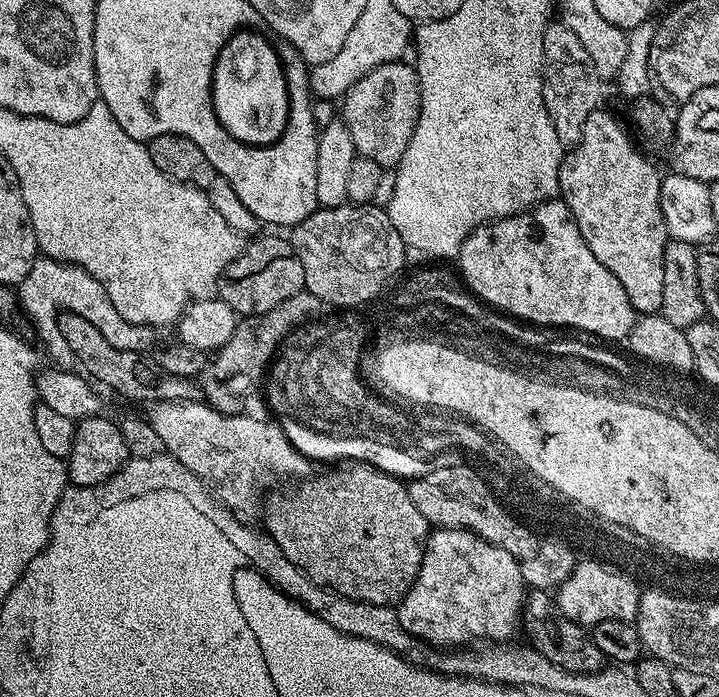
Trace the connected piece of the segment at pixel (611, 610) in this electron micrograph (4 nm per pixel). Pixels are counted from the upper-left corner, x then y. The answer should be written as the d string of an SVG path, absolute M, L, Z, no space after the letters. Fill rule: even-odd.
M581 559L574 566L570 578L566 578L566 582L562 582L560 587L555 589L554 607L566 618L585 626L606 622L606 618L635 621L641 591L639 583L630 577L622 578L621 575L615 575L608 565L599 559Z

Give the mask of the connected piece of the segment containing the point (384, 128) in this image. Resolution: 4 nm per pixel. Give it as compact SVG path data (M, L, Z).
M404 63L380 64L342 97L342 119L350 130L350 138L354 138L357 153L385 166L400 163L410 138L414 138L414 126L418 126L420 83L415 67Z

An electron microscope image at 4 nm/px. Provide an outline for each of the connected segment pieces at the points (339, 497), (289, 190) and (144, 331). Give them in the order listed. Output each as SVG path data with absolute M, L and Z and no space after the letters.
M348 462L343 466L345 468L336 468L318 477L305 488L273 491L262 508L267 539L276 543L282 554L319 588L329 588L339 596L367 604L399 605L418 578L424 543L430 535L428 520L422 518L418 506L410 502L408 484L403 479L368 463Z
M298 114L298 120L289 119L286 130L288 136L284 136L284 140L276 144L276 148L268 148L268 152L248 152L248 148L232 148L228 145L228 136L224 134L220 134L214 142L208 142L202 150L210 166L214 166L217 177L230 182L242 206L246 206L246 210L250 210L250 214L254 214L254 218L258 218L264 226L297 224L318 207L317 126L312 119L302 120L302 114Z
M41 255L30 266L30 274L18 285L18 304L21 309L32 312L32 320L36 324L55 325L58 313L61 310L73 312L76 316L85 316L98 330L102 330L102 338L110 342L110 346L118 346L122 350L134 350L141 354L149 351L148 347L155 342L158 336L157 329L149 324L135 324L126 322L122 314L110 302L110 294L98 278L86 274L73 264L67 264L61 260L52 260L49 256Z

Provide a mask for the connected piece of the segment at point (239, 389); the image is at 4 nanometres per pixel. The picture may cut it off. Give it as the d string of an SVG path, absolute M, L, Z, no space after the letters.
M305 290L290 294L290 298L286 298L286 302L278 302L274 310L266 310L257 316L243 317L237 323L234 334L230 334L230 342L226 342L226 346L215 352L198 377L203 399L220 412L239 413L240 399L256 383L259 385L265 379L281 343L288 337L289 332L301 327L309 318L323 313L325 308L326 305L317 296Z

